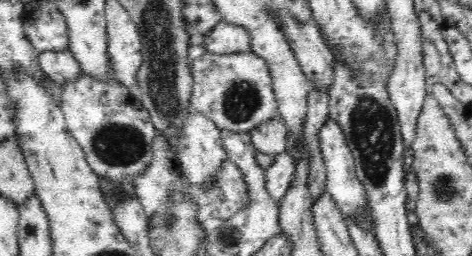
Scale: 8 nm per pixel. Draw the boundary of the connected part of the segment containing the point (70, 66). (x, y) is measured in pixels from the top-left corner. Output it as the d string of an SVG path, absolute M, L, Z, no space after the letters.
M44 51L38 55L40 68L56 84L64 86L70 81L76 81L81 73L81 67L73 53L64 51Z

